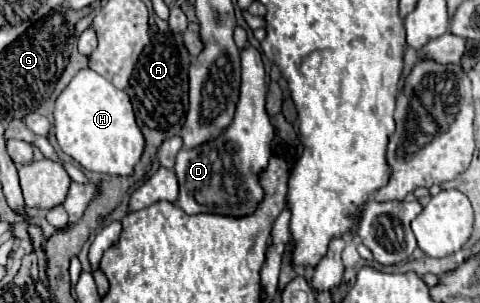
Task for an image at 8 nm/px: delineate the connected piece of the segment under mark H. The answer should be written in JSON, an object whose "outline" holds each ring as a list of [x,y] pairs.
{"outline":[[[88,67],[80,69],[72,77],[68,87],[60,93],[56,101],[56,109],[54,109],[54,133],[56,133],[60,149],[66,155],[78,161],[84,169],[104,173],[104,175],[132,175],[134,165],[140,161],[142,151],[144,151],[144,135],[136,125],[130,97],[124,91],[116,89],[108,79],[104,79],[102,75],[94,73]]]}

